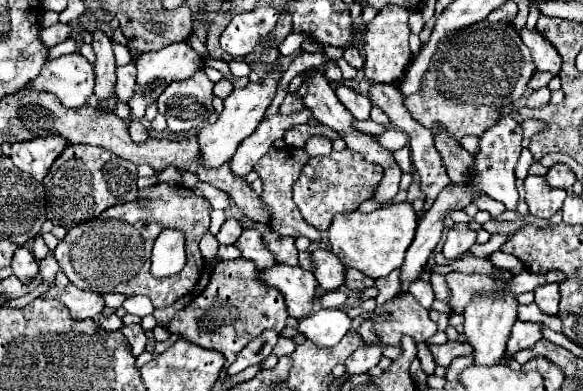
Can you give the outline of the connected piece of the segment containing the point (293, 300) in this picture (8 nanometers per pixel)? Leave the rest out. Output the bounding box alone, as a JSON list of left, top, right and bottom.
[258,263,316,319]

